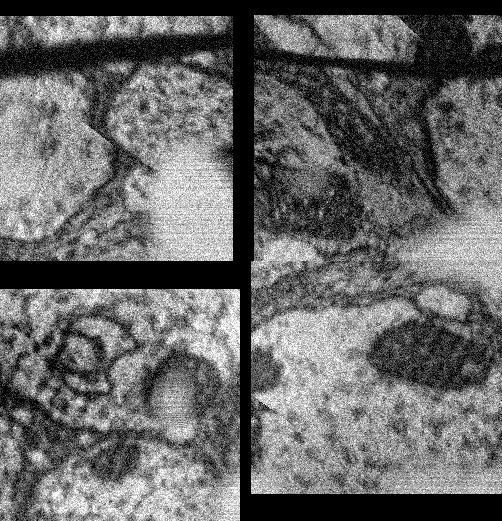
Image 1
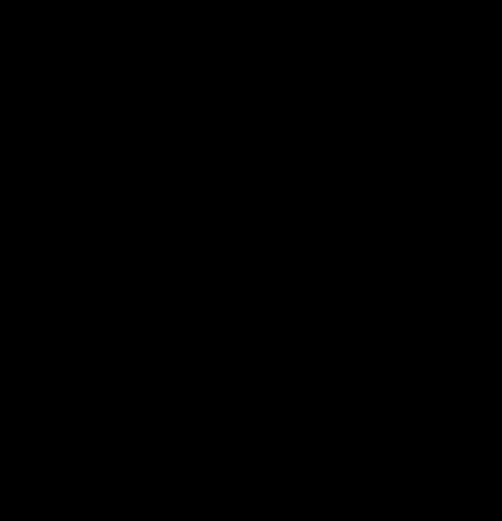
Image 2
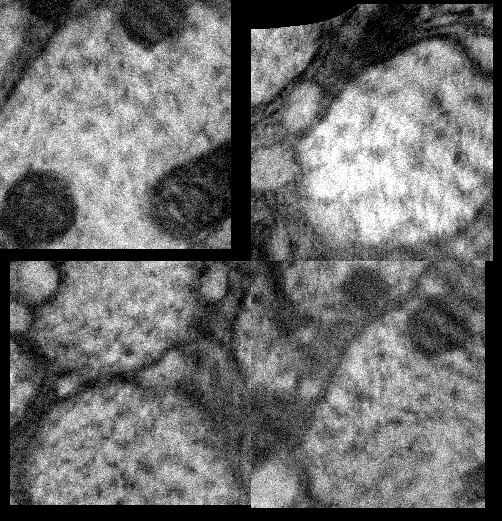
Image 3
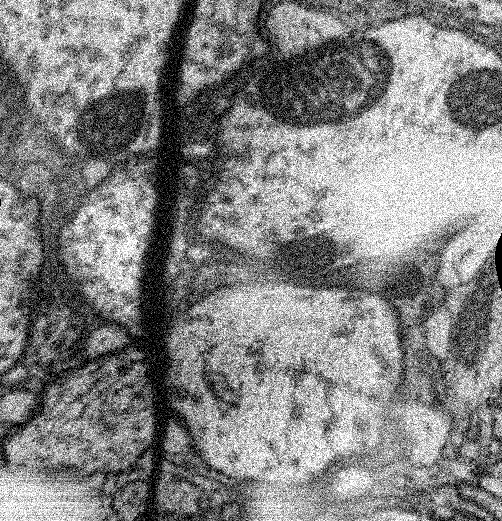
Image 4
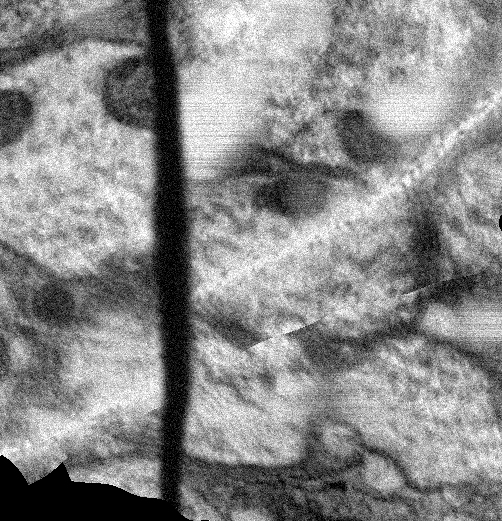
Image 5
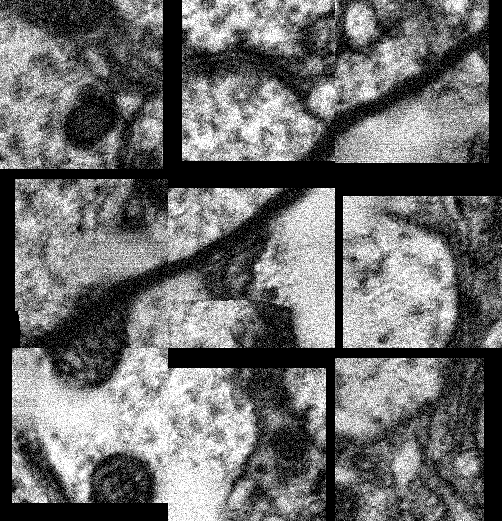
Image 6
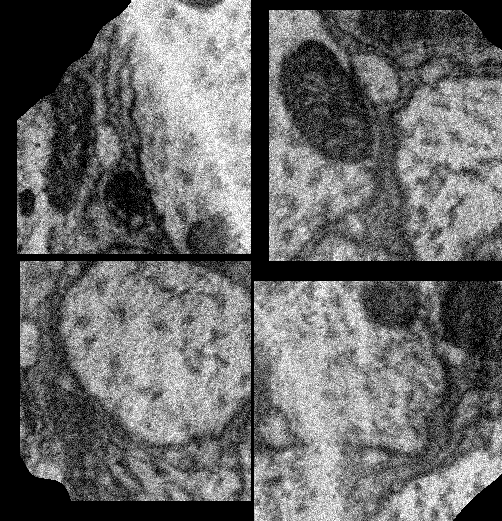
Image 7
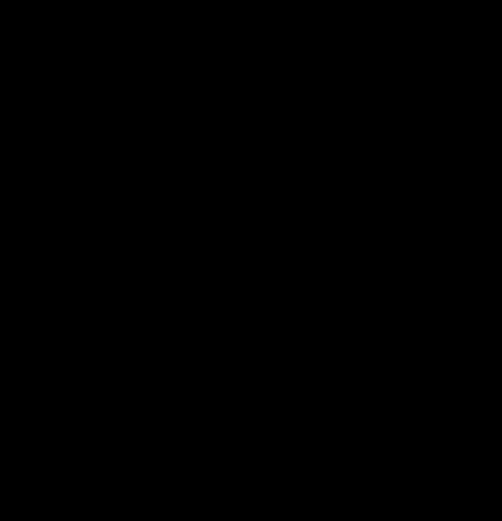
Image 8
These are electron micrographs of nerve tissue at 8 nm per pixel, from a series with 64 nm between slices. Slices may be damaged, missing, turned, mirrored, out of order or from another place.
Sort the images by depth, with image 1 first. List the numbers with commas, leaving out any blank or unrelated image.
1, 7, 3, 4, 5, 6

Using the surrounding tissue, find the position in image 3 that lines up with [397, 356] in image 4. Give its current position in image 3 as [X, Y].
[299, 207]

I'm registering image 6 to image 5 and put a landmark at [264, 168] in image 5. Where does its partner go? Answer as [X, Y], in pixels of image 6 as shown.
[141, 211]

